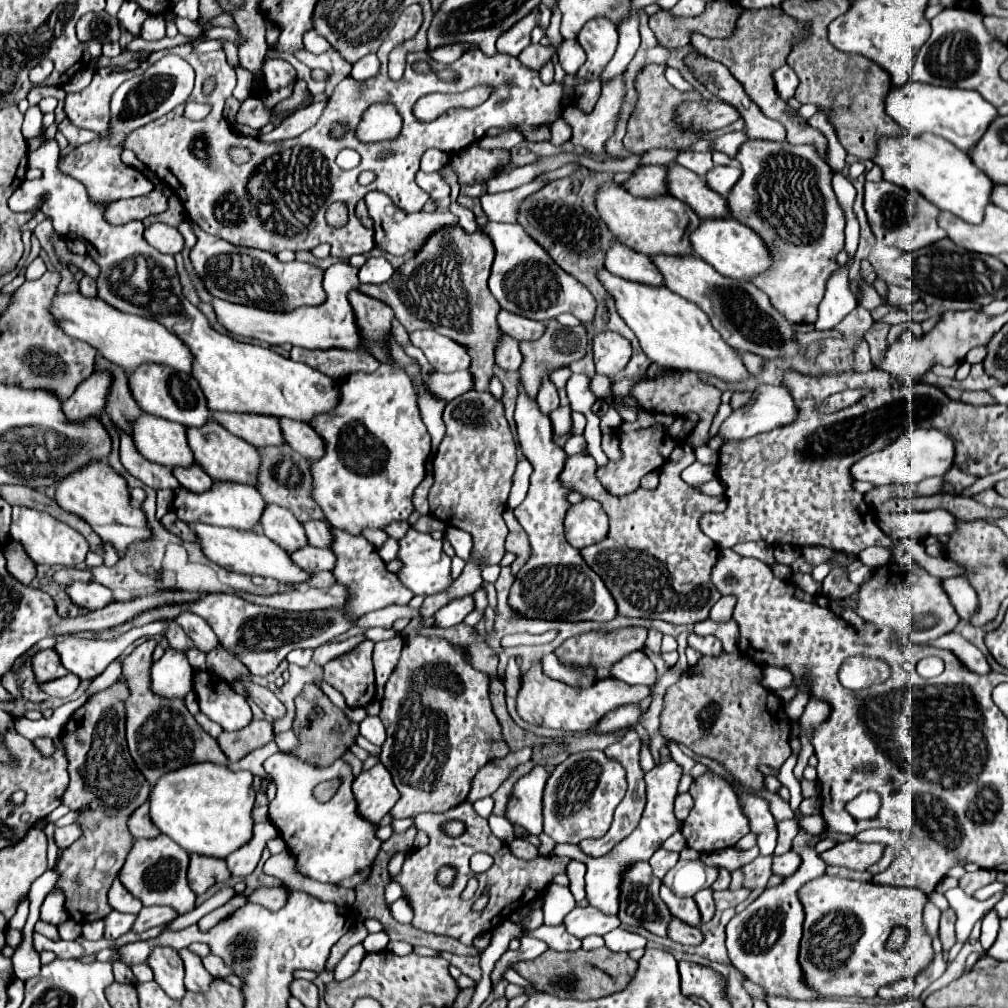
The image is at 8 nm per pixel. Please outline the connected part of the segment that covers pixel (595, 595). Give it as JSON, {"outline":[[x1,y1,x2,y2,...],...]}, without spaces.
{"outline":[[518,382,518,400,514,410,514,422,518,432,520,448,526,456,526,460,532,464,534,472,530,476,530,490,524,498,524,502,514,508,516,520,524,528,524,532,530,538,532,546,532,558,528,564,518,572,508,604,514,610,516,618,532,618,532,620,566,620,566,622,610,622,618,616,616,602,612,594,606,590,604,582,582,562,582,556,576,548,572,548,568,542,564,542,564,514,570,508,566,490,558,482,558,474,562,472,566,452,554,444,552,440,552,422,550,418,544,418,546,414,540,412,534,398,530,398]]}

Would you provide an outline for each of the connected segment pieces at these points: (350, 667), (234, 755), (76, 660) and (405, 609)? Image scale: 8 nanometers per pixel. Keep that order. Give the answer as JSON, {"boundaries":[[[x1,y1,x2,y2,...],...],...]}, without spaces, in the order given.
{"boundaries":[[[366,639,354,650,322,666,318,682,334,686,350,708,366,708,376,696,372,654,374,643]],[[252,720,246,728,238,732,222,732,218,738,218,746,226,754,228,762,238,762,246,754,250,754,256,748,266,746,274,740,272,722,266,720]],[[156,620,156,622,144,624,144,626,132,628,132,630,128,630,126,634,122,634,122,636,118,636,118,638,112,638,112,640,102,640,102,638,96,638,96,640,88,640,88,638,64,638,62,642,56,642,54,650,58,652,58,656,60,656,60,660,62,660,62,666,64,666,68,672,72,672,72,674,76,674,76,676,80,676,80,678,92,680,92,678,100,676,100,674,106,670,106,666,108,666,114,658,118,658,134,640,138,640,140,636,162,634,162,632,166,632,166,626,168,626,168,624,170,624,168,620]],[[388,606,383,610,373,611,371,614,362,616,356,626,362,628,374,628,374,626,384,626,384,628,392,628,394,620,398,618,418,618,420,616,420,608,410,608,410,606]]]}

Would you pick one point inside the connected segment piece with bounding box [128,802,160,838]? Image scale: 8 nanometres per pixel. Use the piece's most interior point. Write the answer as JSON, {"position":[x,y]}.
{"position":[140,826]}

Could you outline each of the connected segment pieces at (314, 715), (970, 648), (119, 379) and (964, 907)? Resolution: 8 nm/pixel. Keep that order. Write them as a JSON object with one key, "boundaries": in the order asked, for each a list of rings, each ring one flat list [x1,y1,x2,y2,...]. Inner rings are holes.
{"boundaries":[[[306,684,304,690,300,692,300,696,296,696,294,704,296,704,296,718,294,718,292,730,300,742,290,752,292,756,314,762,316,766,324,768,324,766,330,766,332,762,336,762,338,758,342,758,342,754,346,750,350,750,352,744,356,744,356,738,360,734,358,724,350,722,346,718,346,714,340,708,336,708,330,702,330,698,316,684]],[[956,632,944,634,942,638,938,638,938,640,930,642,930,644,932,646,938,646,938,648,950,650,958,660,962,660,964,666,968,666,970,670,974,670,978,674,988,674,990,672,990,666,988,666,984,654,974,644,970,644,966,638,962,638]],[[102,354,96,356,94,364,96,364,94,370,110,370,112,372,110,374,112,384,110,384,110,392,108,392,104,410,116,424,120,424,130,434,130,422,140,414,140,408,128,390,128,378,126,378,124,368,118,364,112,364]],[[959,886,948,890,944,894,950,902,950,908,956,912,958,916,958,922,956,922,956,936,958,936,958,942,966,942,970,932,972,932,972,926,976,924,978,918,982,918,988,910,994,908,994,904,1002,898,1002,894,996,894,992,896,990,900,986,902,974,902,970,896,966,896,962,892,962,888]]]}

